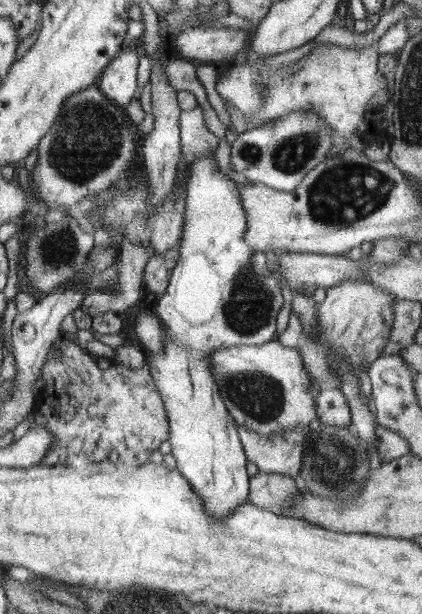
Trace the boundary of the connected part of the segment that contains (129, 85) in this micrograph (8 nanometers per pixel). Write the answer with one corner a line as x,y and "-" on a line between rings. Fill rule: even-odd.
135,43
125,46
121,54
107,67
97,87
113,104
127,108
137,91
139,47

